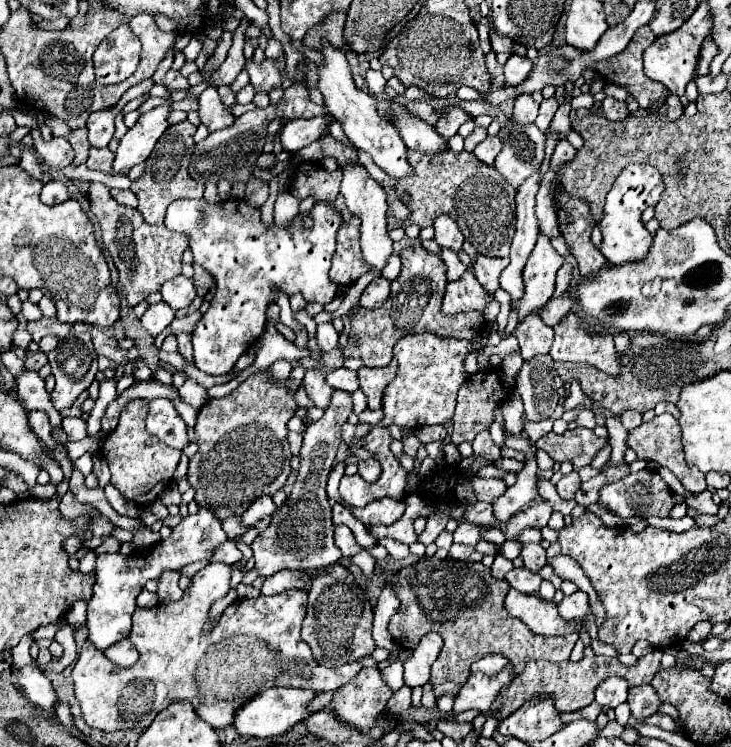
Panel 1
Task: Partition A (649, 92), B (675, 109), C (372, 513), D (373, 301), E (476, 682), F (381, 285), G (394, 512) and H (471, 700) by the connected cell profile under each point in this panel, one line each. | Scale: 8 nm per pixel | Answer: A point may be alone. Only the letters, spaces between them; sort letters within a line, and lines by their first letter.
A
B
C G
D F
E H

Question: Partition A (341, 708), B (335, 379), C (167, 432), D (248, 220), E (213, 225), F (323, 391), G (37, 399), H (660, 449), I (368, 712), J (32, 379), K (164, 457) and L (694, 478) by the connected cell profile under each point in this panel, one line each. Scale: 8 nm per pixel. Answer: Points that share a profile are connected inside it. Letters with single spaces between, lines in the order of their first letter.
A I
B
C
D E
F
G J
H L
K

